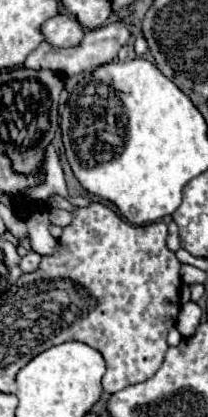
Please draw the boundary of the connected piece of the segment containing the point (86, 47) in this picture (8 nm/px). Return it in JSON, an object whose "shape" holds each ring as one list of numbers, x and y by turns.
{"shape":[[115,21,115,23,109,23,105,27,99,27,99,29,93,29,85,35,85,39,81,41,81,45,77,47,69,47,69,49,61,49,61,47,55,47,55,45,49,45,49,43,41,43,27,59,25,59,25,67,27,69,51,69,51,71,59,71,63,73,65,77,73,77,73,75,79,75,79,73,85,73,85,71,93,71,97,69,99,65,105,65,109,61,113,61,121,49,121,45,125,45,129,41,129,29]]}

